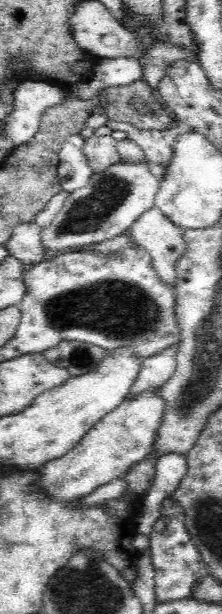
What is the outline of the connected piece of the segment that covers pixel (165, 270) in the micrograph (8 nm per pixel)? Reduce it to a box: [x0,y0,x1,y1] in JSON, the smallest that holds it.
[129,207,191,281]

